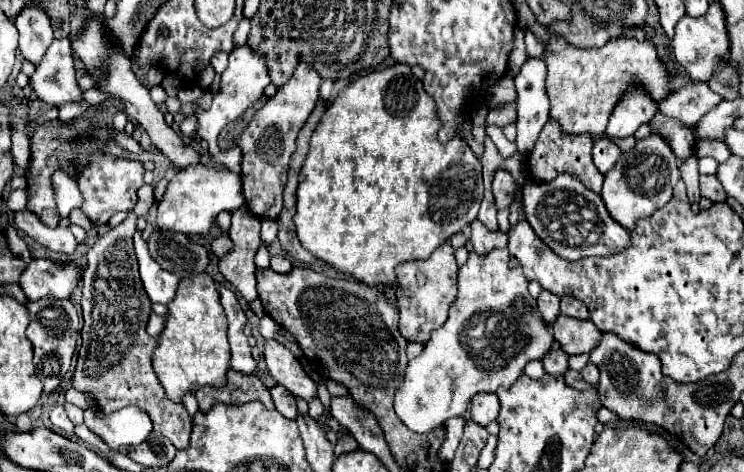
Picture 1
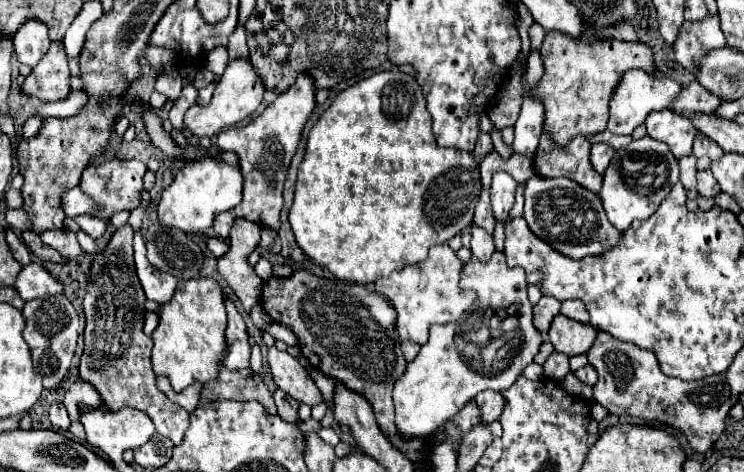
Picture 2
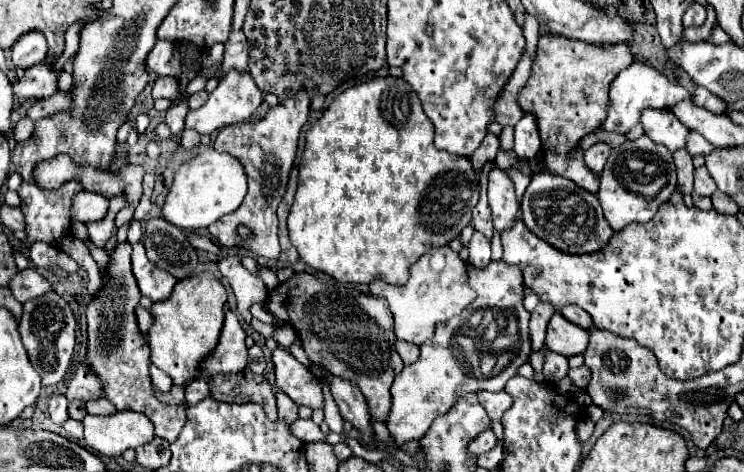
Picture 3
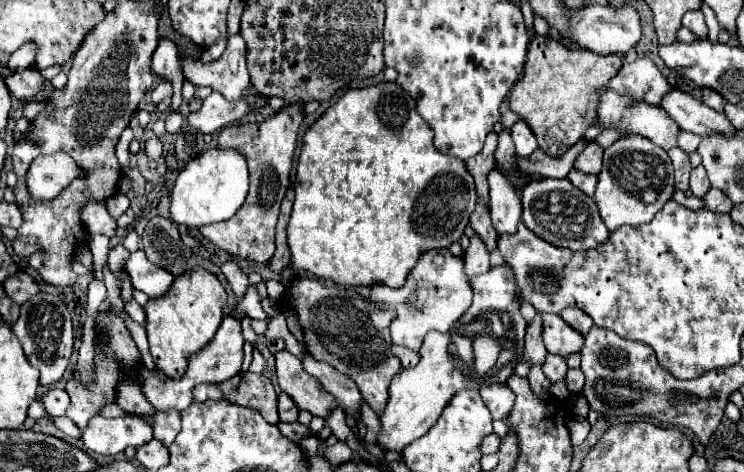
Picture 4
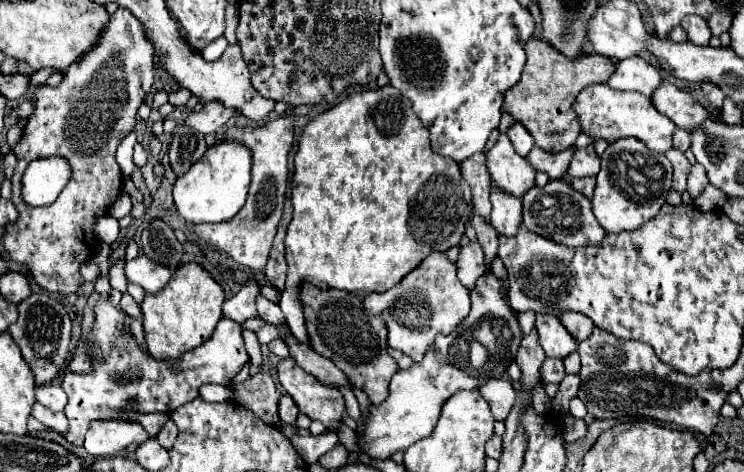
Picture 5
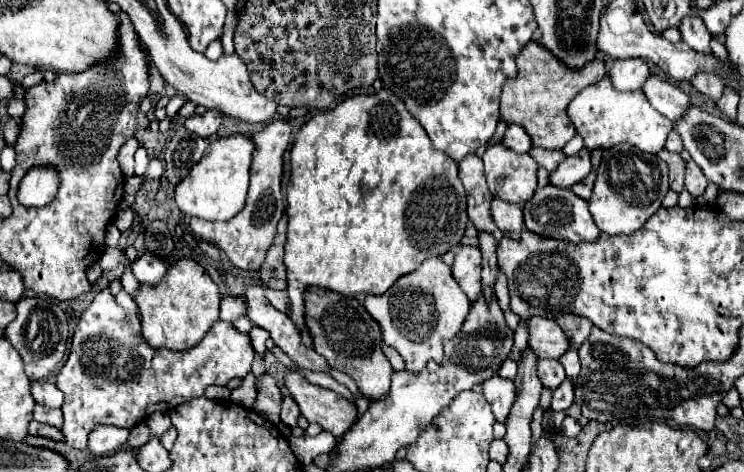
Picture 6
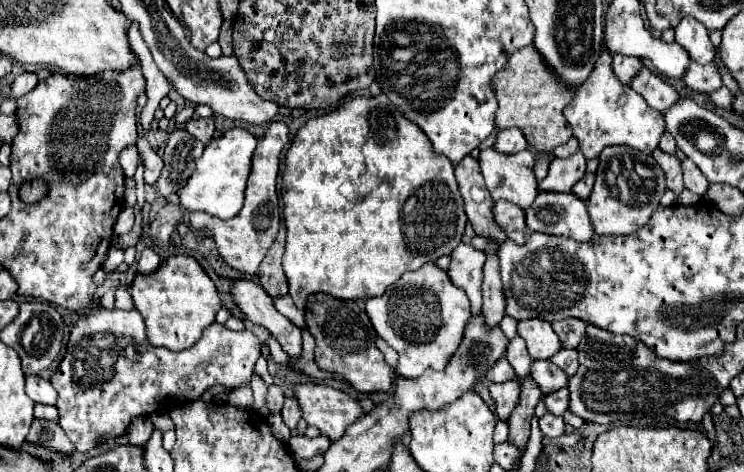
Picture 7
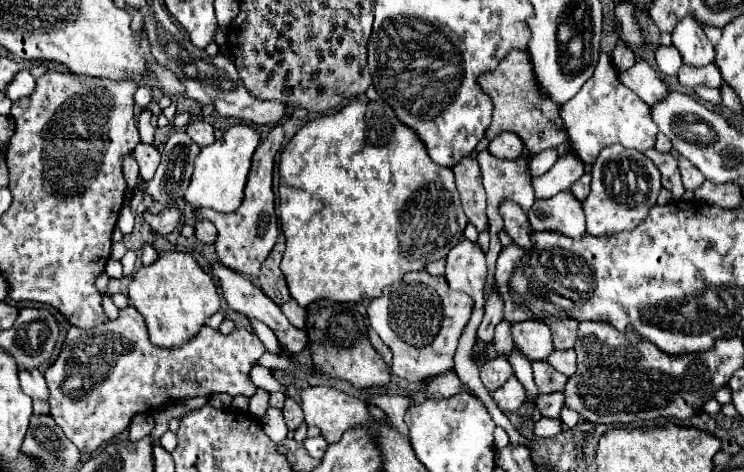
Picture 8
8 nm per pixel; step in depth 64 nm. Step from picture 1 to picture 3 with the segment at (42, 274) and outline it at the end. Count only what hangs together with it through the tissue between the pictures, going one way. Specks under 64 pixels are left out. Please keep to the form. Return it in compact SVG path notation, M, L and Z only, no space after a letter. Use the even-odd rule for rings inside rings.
M26 268L12 278L10 290L16 296L16 300L24 304L36 296L42 296L44 292L52 292L52 286L48 284L46 278L38 274L36 268Z

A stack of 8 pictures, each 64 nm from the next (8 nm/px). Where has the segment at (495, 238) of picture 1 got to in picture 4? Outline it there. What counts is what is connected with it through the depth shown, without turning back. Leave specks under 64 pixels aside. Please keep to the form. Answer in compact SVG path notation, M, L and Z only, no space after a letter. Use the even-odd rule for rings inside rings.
M472 236L470 238L470 246L464 250L464 268L466 268L466 274L468 276L474 276L474 274L484 274L490 270L490 260L488 260L490 252L484 248L484 242L480 240L480 236Z

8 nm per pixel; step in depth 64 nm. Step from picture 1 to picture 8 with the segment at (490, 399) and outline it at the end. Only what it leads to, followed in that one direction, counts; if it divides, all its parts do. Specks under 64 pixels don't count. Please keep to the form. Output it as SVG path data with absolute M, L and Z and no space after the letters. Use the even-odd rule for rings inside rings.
M512 376L502 388L496 388L496 392L492 392L492 398L496 400L496 404L502 412L514 412L522 406L522 402L526 398L526 390L518 382L518 378Z

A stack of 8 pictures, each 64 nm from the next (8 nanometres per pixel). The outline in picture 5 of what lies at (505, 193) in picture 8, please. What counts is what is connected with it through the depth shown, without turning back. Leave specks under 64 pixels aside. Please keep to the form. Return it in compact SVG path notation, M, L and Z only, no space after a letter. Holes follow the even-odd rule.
M500 134L496 144L488 150L488 170L492 180L516 198L522 198L526 190L534 186L536 172L526 158L516 154L508 134Z

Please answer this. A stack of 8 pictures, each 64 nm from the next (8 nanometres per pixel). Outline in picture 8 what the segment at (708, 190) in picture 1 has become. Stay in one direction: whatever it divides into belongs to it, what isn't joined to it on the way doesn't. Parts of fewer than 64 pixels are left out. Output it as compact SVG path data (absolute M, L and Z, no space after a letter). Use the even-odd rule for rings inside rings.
M680 158L680 174L682 174L682 182L684 182L684 188L686 190L696 190L700 188L700 184L706 180L704 174L686 158Z

